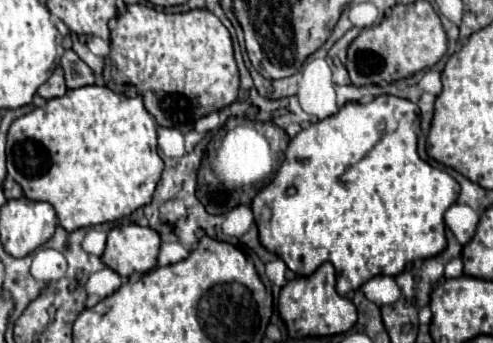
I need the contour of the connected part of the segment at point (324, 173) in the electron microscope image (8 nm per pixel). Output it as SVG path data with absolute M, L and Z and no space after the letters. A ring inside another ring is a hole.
M379 95L375 97L371 103L347 103L343 105L335 115L323 119L323 121L315 121L311 125L307 125L305 129L301 129L297 133L297 137L291 139L287 151L285 151L285 161L279 169L279 173L275 175L275 179L265 187L261 189L253 203L251 203L251 209L255 213L255 223L257 223L257 229L259 229L259 239L263 243L265 249L269 249L271 253L275 253L277 257L281 257L285 261L285 265L301 275L301 277L307 277L311 275L323 261L331 261L335 265L335 271L339 273L337 277L337 291L341 295L347 295L349 291L355 291L359 289L363 283L367 283L371 277L375 275L399 275L407 263L415 261L415 259L431 259L431 257L437 257L445 245L447 245L447 239L445 239L445 223L443 223L443 213L457 201L457 195L459 195L459 183L445 171L441 169L435 169L431 167L427 161L423 161L417 153L417 133L419 133L419 125L421 125L421 115L419 115L419 107L407 99L401 99L401 97L395 97L395 95ZM379 123L385 123L385 129L377 129ZM289 187L295 187L295 195L287 195L287 189Z

